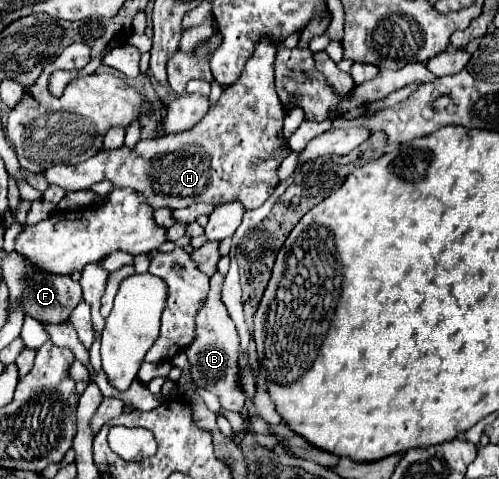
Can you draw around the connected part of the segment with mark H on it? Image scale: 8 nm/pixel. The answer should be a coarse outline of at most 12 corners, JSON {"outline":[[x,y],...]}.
{"outline":[[275,44],[191,130],[41,172],[153,208],[243,202],[279,184]]}

